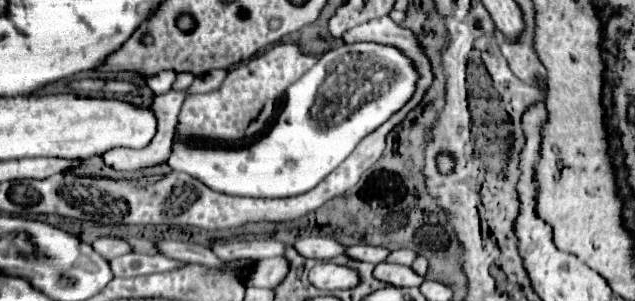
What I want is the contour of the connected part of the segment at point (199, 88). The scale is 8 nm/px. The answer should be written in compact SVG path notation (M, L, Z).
M210 70L202 76L196 76L192 88L188 92L212 92L218 90L224 80L224 70Z

